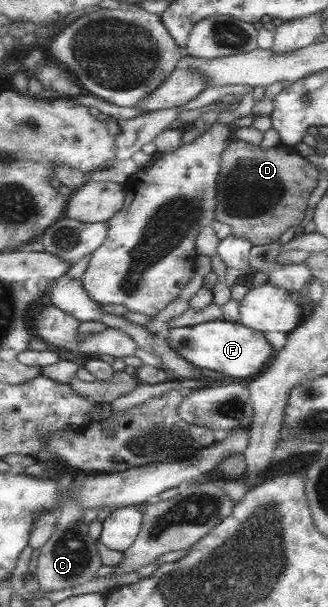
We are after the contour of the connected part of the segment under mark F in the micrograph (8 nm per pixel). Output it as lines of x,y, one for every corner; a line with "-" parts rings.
211,320
194,326
166,329
161,334
169,348
173,348
173,351
186,362
208,375
210,372
218,372
218,374
230,376
230,378
252,379
262,373
272,354
272,347
260,331
249,329
238,322

